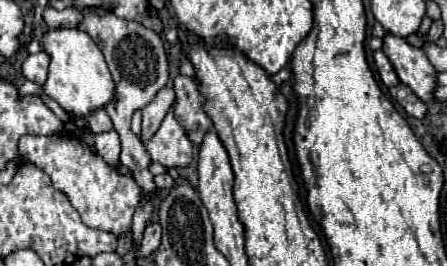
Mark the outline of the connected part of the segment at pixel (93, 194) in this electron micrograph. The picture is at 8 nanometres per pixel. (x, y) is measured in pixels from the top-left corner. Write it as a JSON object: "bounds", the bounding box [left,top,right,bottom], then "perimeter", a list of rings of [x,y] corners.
{"bounds":[18,135,140,237],"perimeter":[[[25,135],[20,138],[18,151],[22,161],[34,163],[52,177],[54,187],[70,199],[84,225],[114,233],[116,237],[130,233],[136,205],[140,205],[140,185],[136,185],[136,181],[130,181],[130,177],[112,173],[110,165],[92,153],[82,139],[68,135]]]}

